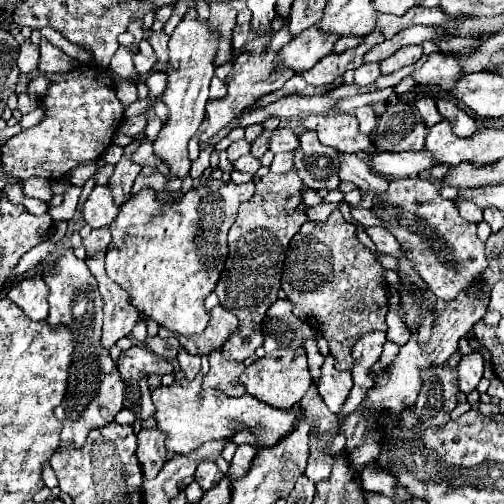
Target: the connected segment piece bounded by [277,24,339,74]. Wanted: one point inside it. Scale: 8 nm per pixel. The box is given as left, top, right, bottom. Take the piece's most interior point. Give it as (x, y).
(311, 45)

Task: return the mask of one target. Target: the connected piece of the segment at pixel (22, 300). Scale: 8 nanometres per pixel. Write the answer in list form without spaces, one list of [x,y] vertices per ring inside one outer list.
[[[39,274],[21,280],[17,286],[13,286],[7,294],[15,304],[19,304],[33,320],[45,320],[47,318],[47,296],[49,288],[43,282]]]

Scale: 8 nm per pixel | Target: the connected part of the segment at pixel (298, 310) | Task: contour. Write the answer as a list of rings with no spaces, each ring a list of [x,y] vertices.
[[[333,210],[325,222],[303,224],[287,248],[283,266],[283,290],[293,302],[293,314],[327,338],[329,350],[337,358],[335,368],[339,370],[353,370],[353,346],[363,334],[373,330],[387,330],[387,284],[383,272],[385,270],[375,260],[375,256],[357,240],[355,226],[345,222],[339,210]]]

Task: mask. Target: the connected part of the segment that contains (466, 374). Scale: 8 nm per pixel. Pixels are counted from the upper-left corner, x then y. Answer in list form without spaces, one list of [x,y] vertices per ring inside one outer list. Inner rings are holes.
[[[479,350],[465,354],[459,362],[459,390],[469,394],[483,378],[483,356]]]

